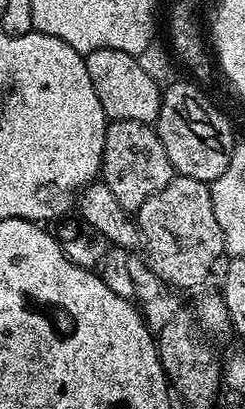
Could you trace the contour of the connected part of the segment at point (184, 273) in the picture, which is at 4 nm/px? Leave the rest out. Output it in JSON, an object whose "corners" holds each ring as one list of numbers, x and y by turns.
{"corners":[[174,175,173,181,159,194,151,194,147,202,135,213,141,227,143,252,148,265,162,285,173,288,197,288,209,276,220,256,226,255,223,230,215,219,215,206,211,206,209,184,204,180]]}

